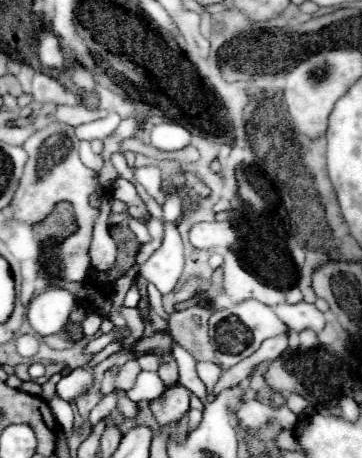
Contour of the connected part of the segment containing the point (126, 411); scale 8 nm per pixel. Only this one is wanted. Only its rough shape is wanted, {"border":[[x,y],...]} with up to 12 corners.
{"border":[[118,391],[118,415],[122,421],[138,415],[138,403]]}

